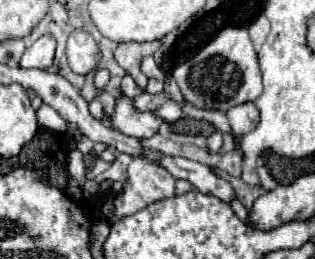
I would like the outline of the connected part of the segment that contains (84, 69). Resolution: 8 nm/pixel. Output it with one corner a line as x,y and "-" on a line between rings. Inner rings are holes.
73,31
67,39
67,59
73,73
87,75
93,67
97,67
101,51
93,37
85,31

